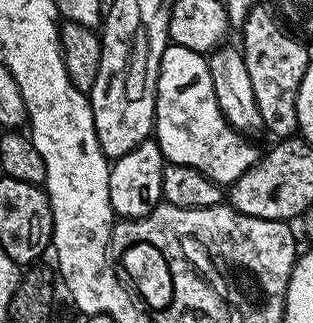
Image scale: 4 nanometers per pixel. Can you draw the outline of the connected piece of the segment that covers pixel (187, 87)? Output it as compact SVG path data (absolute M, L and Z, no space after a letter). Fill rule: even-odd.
M176 45L165 48L159 65L155 138L168 162L191 165L191 169L199 169L199 173L222 185L231 185L243 177L259 158L253 144L256 142L238 135L223 117L215 101L215 89L211 89L206 56Z

